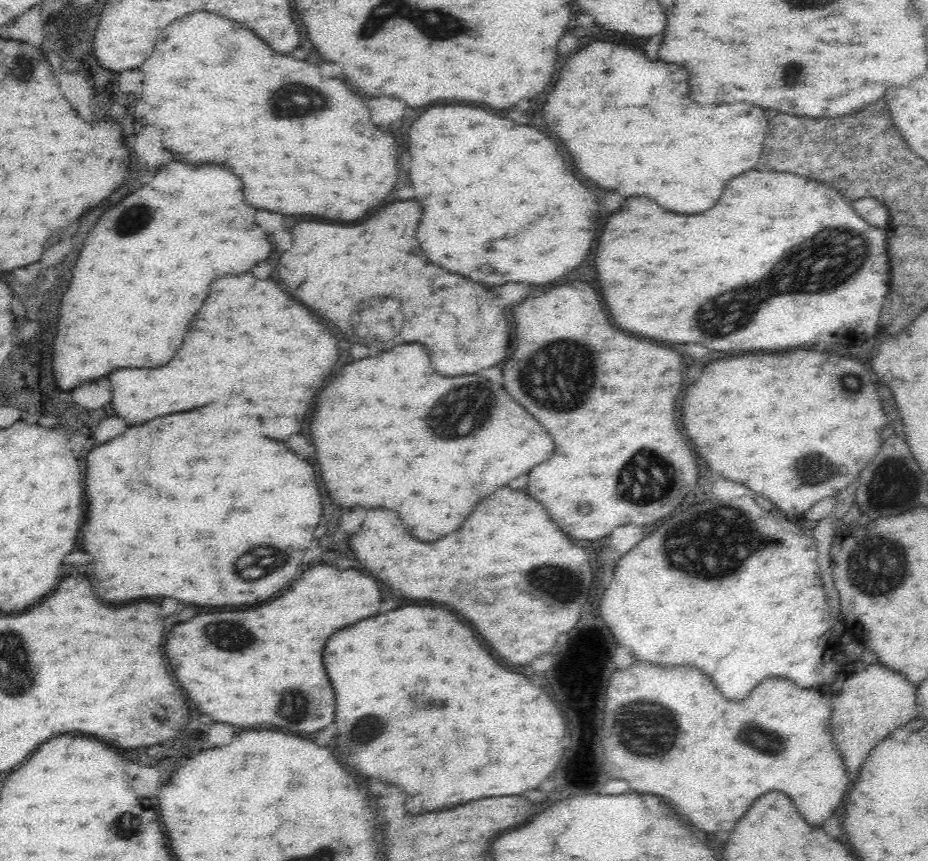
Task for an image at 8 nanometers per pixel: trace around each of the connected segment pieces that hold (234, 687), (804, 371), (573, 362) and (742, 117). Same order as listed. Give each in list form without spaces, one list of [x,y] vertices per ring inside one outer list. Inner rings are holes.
[[[314,566],[290,584],[278,598],[242,612],[198,614],[190,622],[176,624],[166,636],[166,656],[180,686],[192,704],[214,722],[240,728],[262,724],[278,726],[286,732],[316,732],[334,722],[334,692],[322,664],[322,650],[328,636],[362,618],[378,614],[382,592],[374,578],[358,570],[336,570],[334,566]]]
[[[798,350],[710,362],[700,380],[684,392],[682,424],[696,452],[714,472],[774,500],[782,510],[778,513],[787,516],[804,514],[822,498],[836,496],[842,488],[858,480],[858,472],[882,448],[880,432],[886,426],[886,414],[872,374],[862,362],[826,352]],[[804,474],[812,474],[812,482],[804,480]]]
[[[586,282],[562,284],[542,296],[526,298],[514,306],[514,314],[516,316],[512,316],[512,322],[516,324],[518,348],[506,360],[504,388],[518,404],[536,416],[536,420],[552,434],[556,442],[554,456],[532,468],[528,474],[530,478],[526,492],[542,504],[568,504],[546,506],[546,510],[552,520],[562,526],[562,532],[578,540],[608,536],[616,526],[630,522],[636,526],[654,524],[660,516],[676,510],[698,478],[694,454],[690,454],[690,448],[676,422],[676,398],[682,390],[680,354],[646,338],[636,338],[614,328],[600,304],[600,294]],[[642,360],[652,362],[644,364],[650,366],[644,374],[652,374],[644,386]],[[580,502],[590,502],[588,510],[578,508],[576,504]]]
[[[592,42],[562,66],[544,106],[544,118],[564,142],[576,168],[600,188],[616,190],[624,198],[652,198],[676,214],[698,214],[718,202],[728,180],[758,164],[766,114],[744,102],[700,106],[688,100],[680,84],[680,78],[688,78],[686,72],[670,74],[666,66],[648,60],[638,48]],[[676,108],[680,108],[680,140],[672,128]]]

